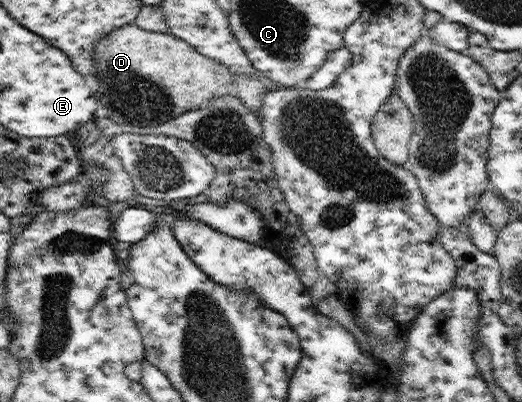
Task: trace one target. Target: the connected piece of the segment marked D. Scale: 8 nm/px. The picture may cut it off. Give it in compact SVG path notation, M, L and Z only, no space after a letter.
M134 22L128 25L124 25L122 27L116 28L112 30L109 34L105 34L105 36L95 45L94 54L92 54L93 62L95 63L95 68L97 69L96 79L100 79L99 83L102 85L98 85L100 89L96 91L96 97L98 103L104 105L104 107L108 107L108 111L110 113L109 118L113 119L118 123L126 123L130 125L146 125L146 126L158 126L166 123L166 121L170 121L170 119L174 119L174 117L180 117L182 113L186 113L188 111L196 111L197 109L204 109L208 107L213 100L217 97L224 96L229 93L228 87L232 85L235 81L233 73L226 69L224 64L221 64L219 61L211 60L208 57L202 56L194 47L190 47L190 44L180 37L176 37L175 35L170 34L169 32L155 32L148 31L146 29L142 29L138 27Z

